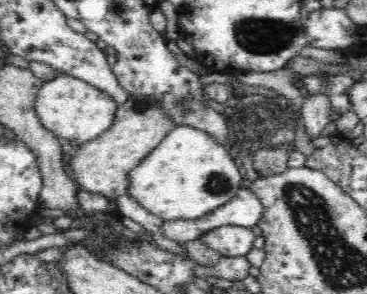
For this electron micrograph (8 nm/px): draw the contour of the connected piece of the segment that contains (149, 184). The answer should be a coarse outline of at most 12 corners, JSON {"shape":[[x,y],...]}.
{"shape":[[178,124],[129,173],[126,193],[189,220],[246,184],[229,148]]}

